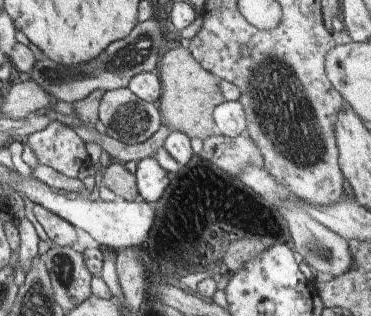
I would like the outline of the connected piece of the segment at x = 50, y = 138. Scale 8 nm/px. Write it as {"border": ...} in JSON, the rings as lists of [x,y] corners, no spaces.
{"border":[[[51,121],[39,132],[24,140],[35,152],[37,160],[69,178],[77,178],[81,166],[89,164],[85,143],[72,127]]]}

